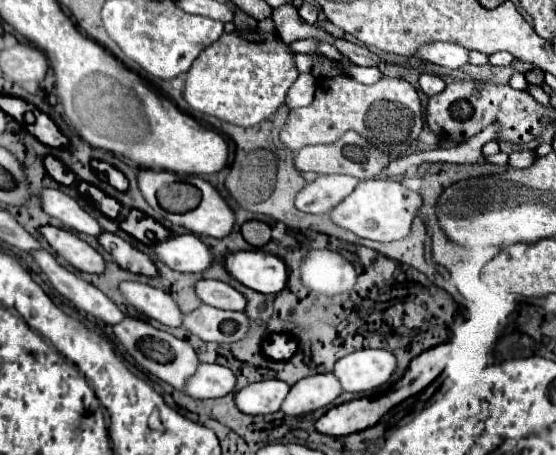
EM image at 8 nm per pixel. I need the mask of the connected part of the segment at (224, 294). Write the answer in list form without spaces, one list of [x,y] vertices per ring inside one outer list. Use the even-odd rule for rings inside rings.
[[[199,279],[195,283],[197,297],[211,307],[217,309],[231,309],[231,311],[243,311],[245,309],[245,297],[233,289],[231,285],[223,281],[211,281],[211,279]]]

